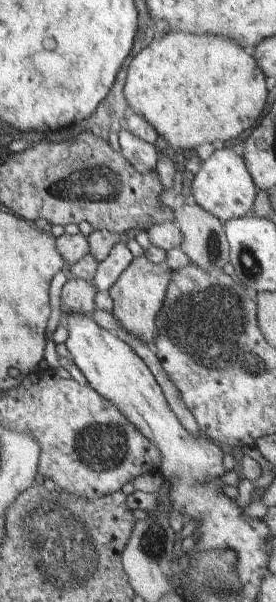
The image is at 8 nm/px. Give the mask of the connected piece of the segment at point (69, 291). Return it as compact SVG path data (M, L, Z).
M74 277L68 280L61 291L61 308L57 311L58 325L66 324L67 319L64 314L82 314L85 316L93 314L96 309L94 297L96 297L97 288L93 282L87 282Z

